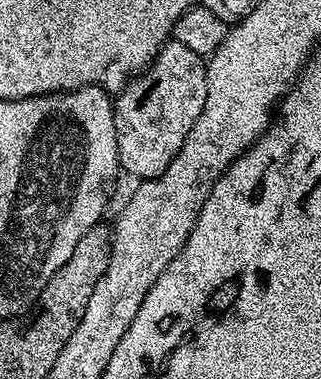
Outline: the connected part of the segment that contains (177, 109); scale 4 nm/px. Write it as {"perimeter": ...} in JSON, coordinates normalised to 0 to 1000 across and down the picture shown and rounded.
{"perimeter":[[[520,108],[495,124],[480,164],[364,243],[352,274],[368,438],[389,459],[396,451],[421,462],[430,478],[483,472],[523,446],[523,435],[536,435],[548,404],[561,404],[561,383],[573,383],[586,351],[598,351],[598,330],[611,330],[611,309],[623,309],[636,288],[636,266],[648,256],[642,172],[645,158],[586,129],[586,119]]]}

